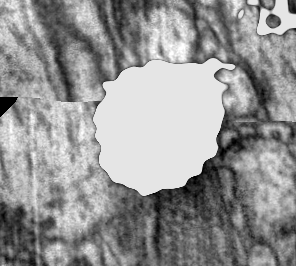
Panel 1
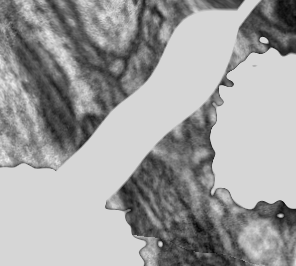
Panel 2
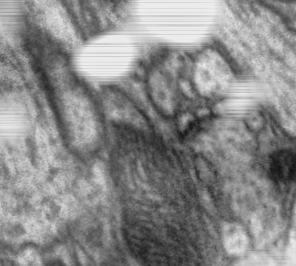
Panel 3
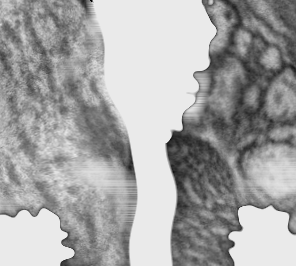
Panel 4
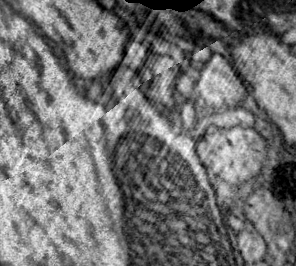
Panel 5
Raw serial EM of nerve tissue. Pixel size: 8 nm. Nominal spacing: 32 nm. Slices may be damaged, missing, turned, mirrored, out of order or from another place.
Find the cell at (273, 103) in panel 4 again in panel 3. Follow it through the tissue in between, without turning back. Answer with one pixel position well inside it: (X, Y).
(214, 79)

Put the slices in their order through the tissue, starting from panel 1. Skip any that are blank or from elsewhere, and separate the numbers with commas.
1, 3, 2, 4, 5

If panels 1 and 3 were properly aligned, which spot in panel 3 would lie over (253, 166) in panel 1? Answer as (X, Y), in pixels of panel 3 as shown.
(213, 146)

